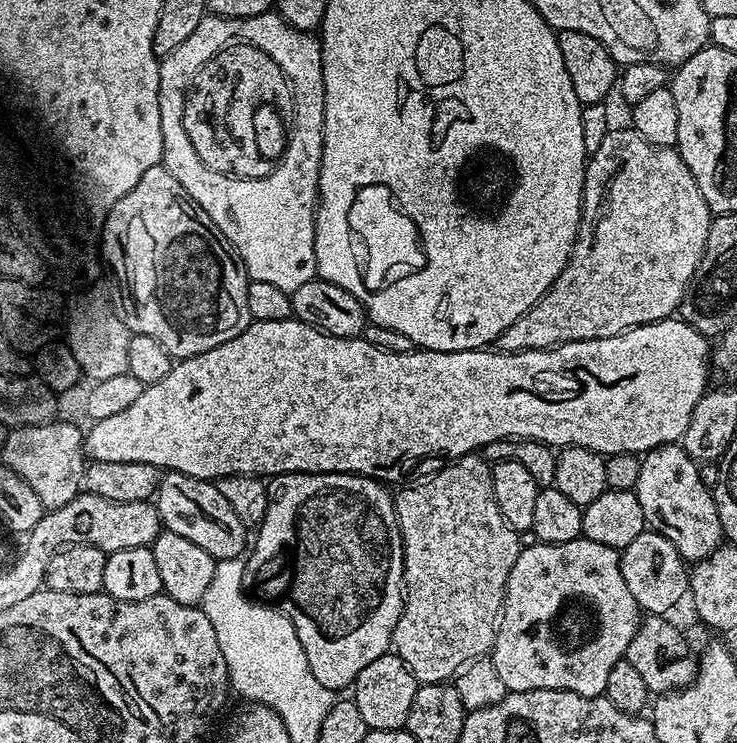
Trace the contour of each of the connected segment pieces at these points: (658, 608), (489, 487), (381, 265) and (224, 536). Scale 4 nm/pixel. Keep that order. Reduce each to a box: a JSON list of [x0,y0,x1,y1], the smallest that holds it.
[[620,530,690,614],[392,455,521,684],[350,184,425,291],[154,472,250,561]]

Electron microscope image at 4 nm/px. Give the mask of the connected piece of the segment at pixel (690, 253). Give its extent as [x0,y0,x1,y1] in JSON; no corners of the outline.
[498,127,714,351]

